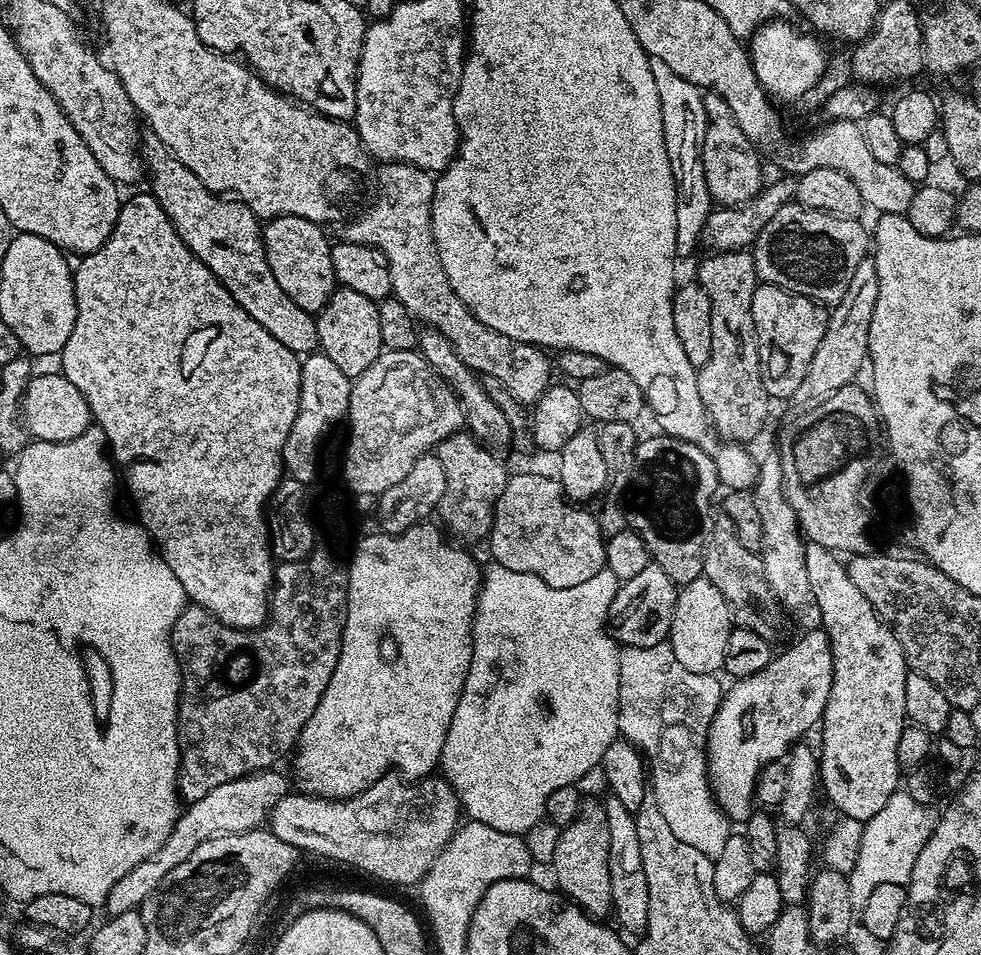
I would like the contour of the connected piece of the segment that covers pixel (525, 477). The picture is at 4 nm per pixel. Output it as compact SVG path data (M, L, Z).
M540 472L509 475L496 507L492 509L491 559L510 570L518 570L522 574L534 574L542 578L542 582L555 588L569 588L587 582L588 579L594 578L594 574L598 574L598 570L606 566L604 562L606 539L599 532L595 515L592 512L588 513L584 508L587 507L577 506L565 497L559 479L552 477L551 480Z

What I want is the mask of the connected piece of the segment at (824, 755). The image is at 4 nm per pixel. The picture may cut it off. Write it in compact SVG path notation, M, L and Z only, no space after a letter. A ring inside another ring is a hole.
M811 542L805 543L804 553L810 600L813 605L816 603L820 611L819 623L830 642L834 670L830 698L826 702L822 727L819 729L818 784L840 816L866 821L878 814L886 802L890 802L902 784L902 770L898 766L898 738L902 738L902 730L906 726L906 678L910 669L904 661L898 639L880 619L874 606L866 602L866 594L854 586L845 561L832 549Z

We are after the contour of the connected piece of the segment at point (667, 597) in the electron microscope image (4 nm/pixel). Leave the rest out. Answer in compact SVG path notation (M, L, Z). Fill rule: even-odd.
M651 562L646 566L646 570L641 570L640 573L634 574L634 578L623 581L616 592L614 602L610 602L606 621L612 639L625 648L658 646L665 643L672 625L677 591L678 585L666 578L666 570Z

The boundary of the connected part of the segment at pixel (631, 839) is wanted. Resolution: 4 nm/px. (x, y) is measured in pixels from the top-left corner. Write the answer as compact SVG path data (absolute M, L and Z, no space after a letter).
M610 794L603 797L602 803L610 822L610 894L612 912L617 920L615 923L625 933L640 934L650 914L650 886L646 886L646 870L642 868L642 846L638 846L636 818L626 810L626 806L622 806L622 802L618 802L618 798Z

